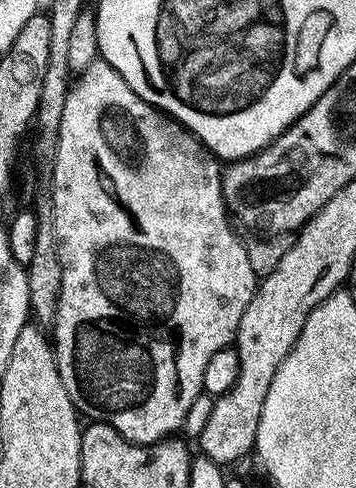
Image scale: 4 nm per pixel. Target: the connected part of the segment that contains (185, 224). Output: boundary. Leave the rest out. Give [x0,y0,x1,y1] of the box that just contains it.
[51,60,259,444]

